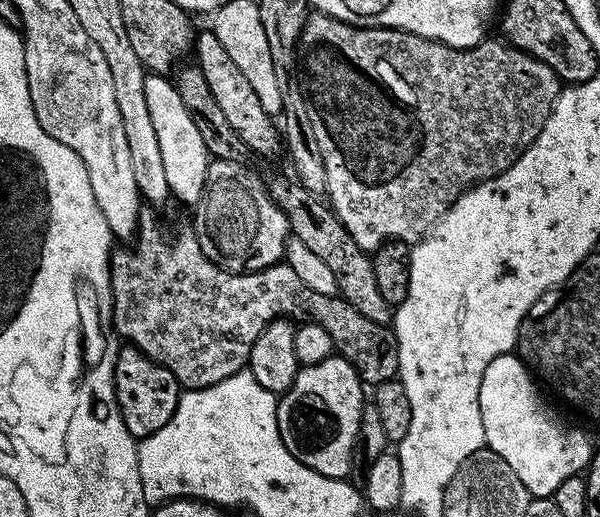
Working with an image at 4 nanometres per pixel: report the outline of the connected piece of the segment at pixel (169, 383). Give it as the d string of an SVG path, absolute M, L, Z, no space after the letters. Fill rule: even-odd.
M122 347L114 361L114 390L124 427L128 427L135 439L141 439L152 435L152 431L160 431L160 427L172 419L178 406L180 386L176 375L172 375L168 367L160 367L160 363L136 348Z

